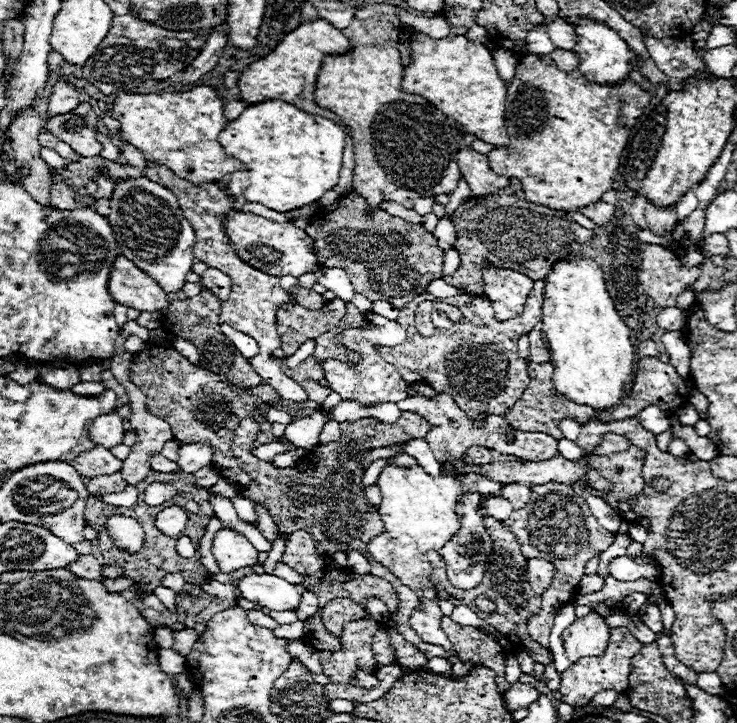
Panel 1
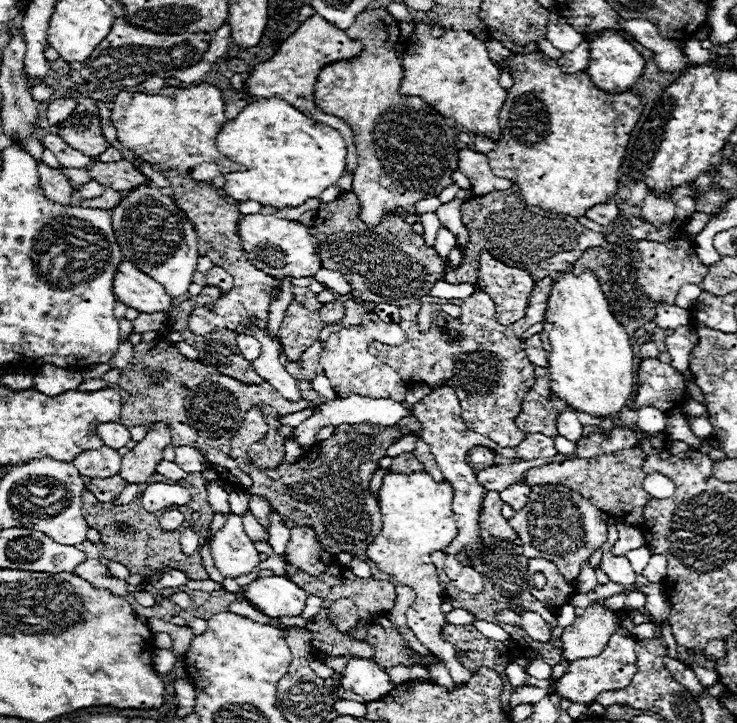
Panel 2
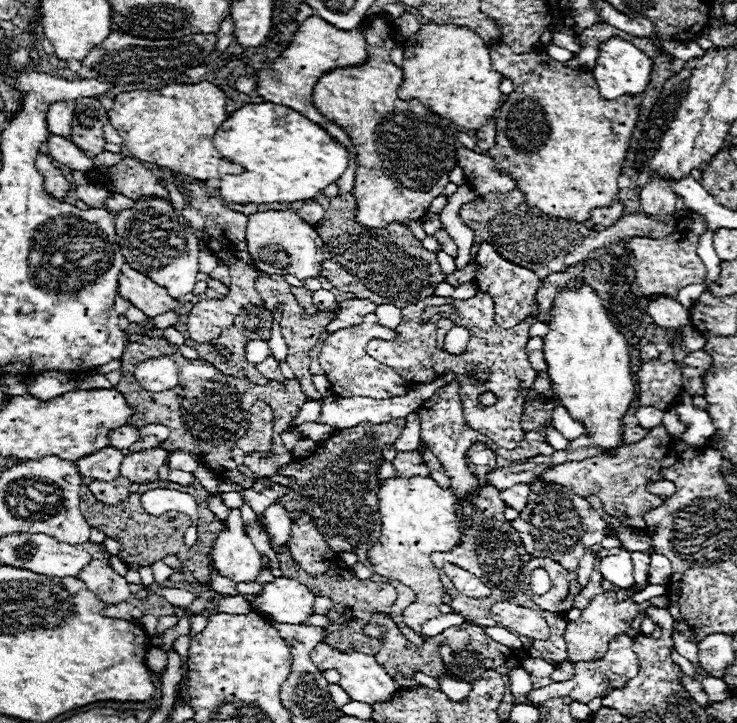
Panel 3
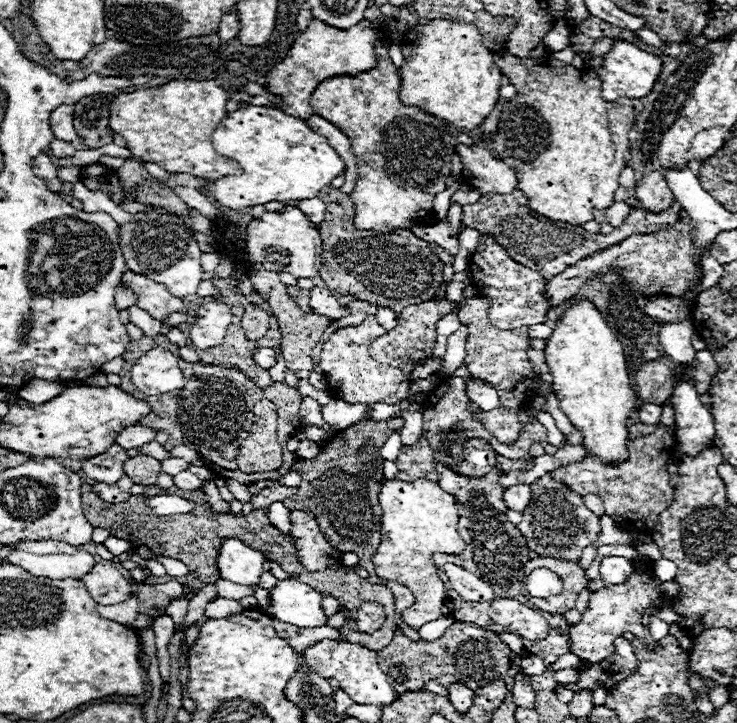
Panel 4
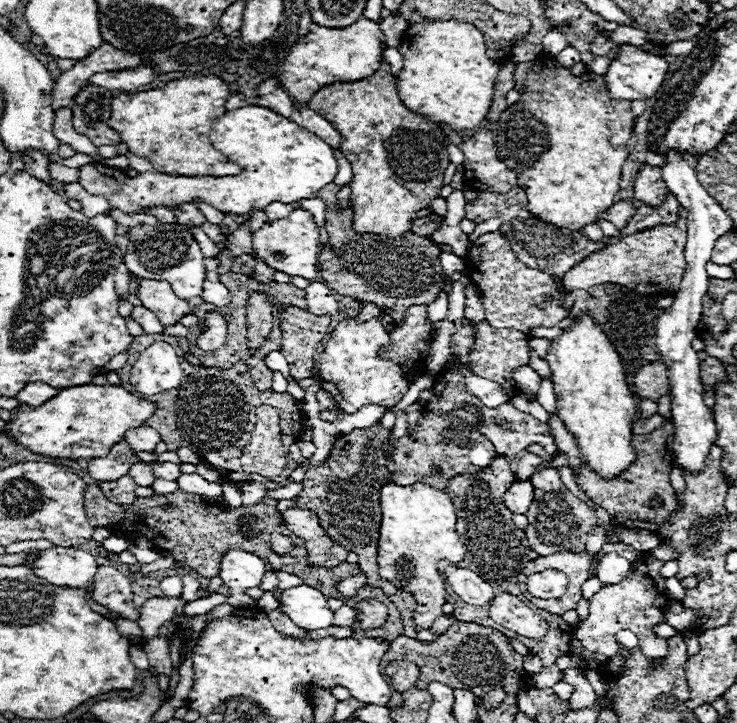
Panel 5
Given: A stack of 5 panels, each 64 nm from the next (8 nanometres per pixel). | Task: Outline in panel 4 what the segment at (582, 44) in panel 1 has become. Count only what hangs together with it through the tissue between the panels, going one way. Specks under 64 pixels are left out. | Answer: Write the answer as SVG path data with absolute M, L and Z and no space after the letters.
M616 40L612 44L612 50L608 54L604 54L602 68L596 70L596 74L600 74L600 78L602 78L602 98L612 102L618 98L642 98L642 96L646 96L652 90L652 86L660 74L660 68L662 68L662 62L658 56L648 54L626 40Z

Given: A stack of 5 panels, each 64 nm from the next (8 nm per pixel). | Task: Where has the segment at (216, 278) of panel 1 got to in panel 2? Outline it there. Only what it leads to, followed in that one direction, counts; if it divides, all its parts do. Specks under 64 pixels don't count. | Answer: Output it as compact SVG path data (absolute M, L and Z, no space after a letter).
M214 266L206 272L206 286L218 286L220 292L226 294L232 286L232 276L226 270L222 270L220 266Z

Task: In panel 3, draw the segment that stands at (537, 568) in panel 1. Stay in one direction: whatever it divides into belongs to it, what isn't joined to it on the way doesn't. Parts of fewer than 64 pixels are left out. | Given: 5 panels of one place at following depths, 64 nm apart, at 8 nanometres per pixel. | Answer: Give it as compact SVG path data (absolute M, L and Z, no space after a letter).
M532 558L526 564L526 574L530 574L534 568L544 568L550 574L552 590L542 596L532 594L532 600L542 610L550 610L554 614L562 614L562 612L570 610L574 596L580 592L580 586L576 582L576 574L562 570L562 566L550 558Z

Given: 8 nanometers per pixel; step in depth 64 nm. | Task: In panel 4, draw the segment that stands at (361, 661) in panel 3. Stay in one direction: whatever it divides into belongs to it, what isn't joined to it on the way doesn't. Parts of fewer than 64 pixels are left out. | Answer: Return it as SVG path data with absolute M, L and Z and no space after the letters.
M322 640L308 648L308 664L312 670L316 670L322 678L336 678L340 682L340 688L350 694L350 698L358 704L392 704L396 694L392 688L392 682L386 674L380 674L378 666L378 654L374 650L368 650L358 644L350 642L336 642L336 640Z

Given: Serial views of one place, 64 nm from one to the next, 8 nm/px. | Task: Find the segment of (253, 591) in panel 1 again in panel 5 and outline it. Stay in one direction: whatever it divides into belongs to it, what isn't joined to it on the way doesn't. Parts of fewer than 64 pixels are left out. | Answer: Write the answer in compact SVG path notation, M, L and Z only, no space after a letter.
M300 584L282 592L278 612L288 616L298 628L318 630L332 626L334 612L326 604L326 596L312 586Z

